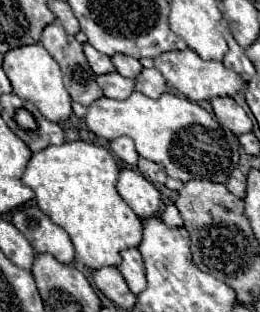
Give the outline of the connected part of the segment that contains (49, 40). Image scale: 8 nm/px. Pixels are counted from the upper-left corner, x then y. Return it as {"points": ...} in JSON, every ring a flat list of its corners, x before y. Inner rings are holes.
{"points":[[49,24,41,34,41,44,55,58,63,72,63,84,73,102,89,106,103,96,95,82,95,72,85,60,83,46,59,24]]}

